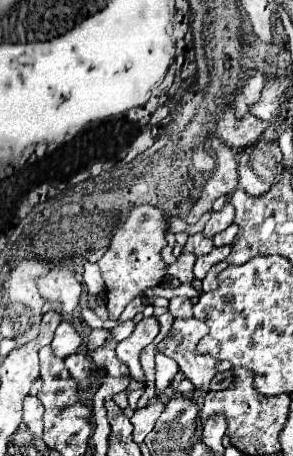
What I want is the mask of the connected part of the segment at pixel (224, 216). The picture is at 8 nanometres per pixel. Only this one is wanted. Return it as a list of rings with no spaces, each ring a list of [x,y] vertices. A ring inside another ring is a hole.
[[[226,204],[220,212],[212,212],[212,218],[208,220],[202,234],[206,234],[206,238],[214,238],[216,234],[220,234],[222,230],[226,230],[232,224],[232,218],[234,218],[234,208],[230,204]]]

